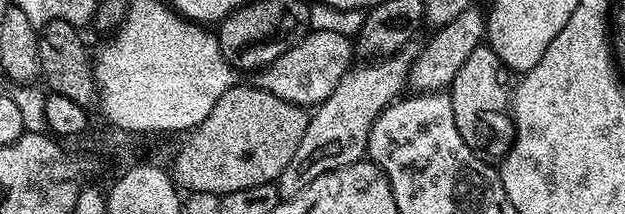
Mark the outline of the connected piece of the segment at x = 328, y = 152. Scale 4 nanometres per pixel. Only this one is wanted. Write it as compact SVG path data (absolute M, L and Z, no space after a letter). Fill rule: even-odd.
M406 46L391 56L362 63L365 64L362 68L350 67L343 74L335 90L310 115L307 134L303 134L299 150L295 150L291 162L287 162L287 170L283 170L283 174L275 181L278 197L288 198L299 194L307 190L315 178L323 178L323 174L331 170L339 170L366 159L371 126L383 109L406 91L409 71L415 59L414 49L411 49Z

